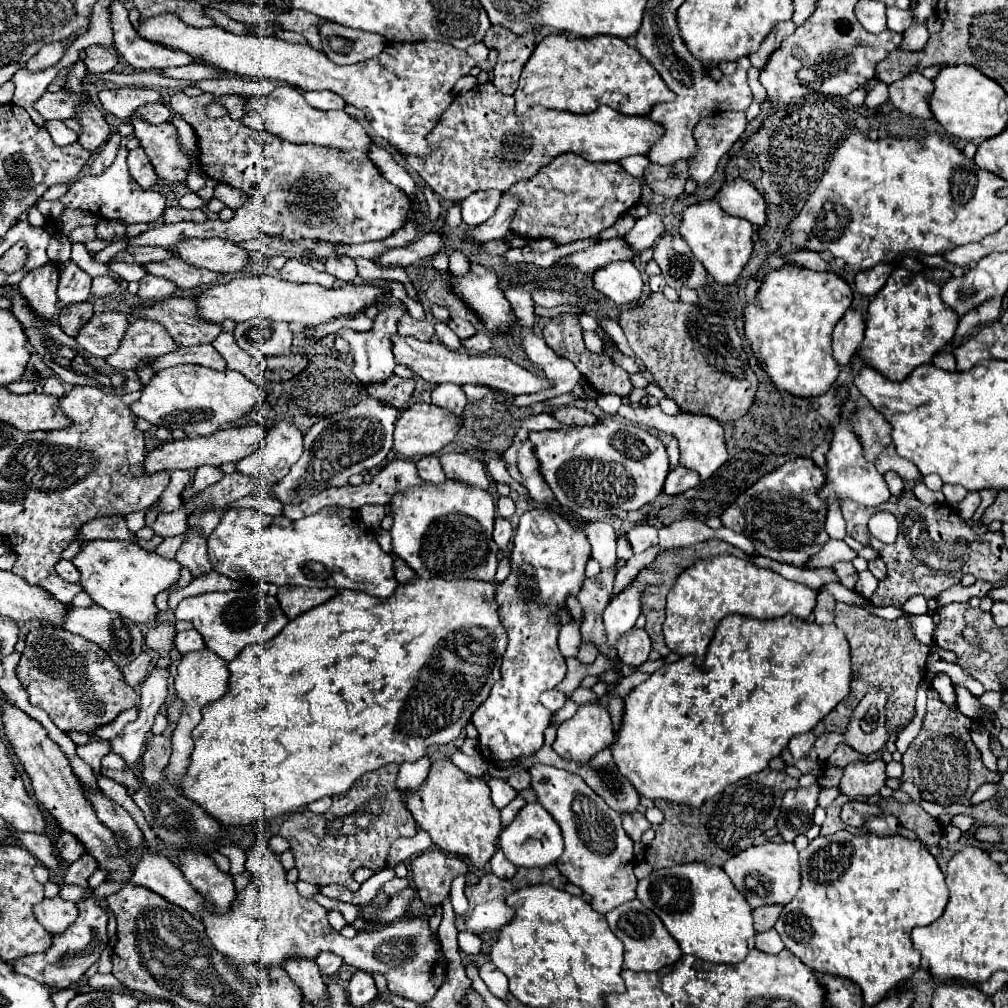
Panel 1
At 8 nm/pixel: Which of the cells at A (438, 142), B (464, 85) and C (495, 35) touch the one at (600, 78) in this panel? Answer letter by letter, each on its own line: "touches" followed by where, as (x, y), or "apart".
A: touches (573, 111)
B: apart
C: touches (522, 69)

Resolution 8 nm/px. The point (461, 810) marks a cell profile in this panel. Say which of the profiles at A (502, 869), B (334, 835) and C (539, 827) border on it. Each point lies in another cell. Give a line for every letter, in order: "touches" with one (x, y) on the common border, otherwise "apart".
A: touches (491, 854)
B: touches (409, 812)
C: touches (497, 838)

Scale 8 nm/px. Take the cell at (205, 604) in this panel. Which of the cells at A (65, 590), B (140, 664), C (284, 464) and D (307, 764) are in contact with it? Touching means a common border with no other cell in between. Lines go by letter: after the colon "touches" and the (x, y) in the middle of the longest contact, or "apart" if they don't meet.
A: apart
B: apart
C: apart
D: touches (258, 643)

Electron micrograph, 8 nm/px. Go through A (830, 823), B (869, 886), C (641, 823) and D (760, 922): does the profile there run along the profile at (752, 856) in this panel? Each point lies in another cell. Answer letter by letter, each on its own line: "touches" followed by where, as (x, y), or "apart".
A: apart
B: touches (800, 879)
C: apart
D: touches (768, 905)

